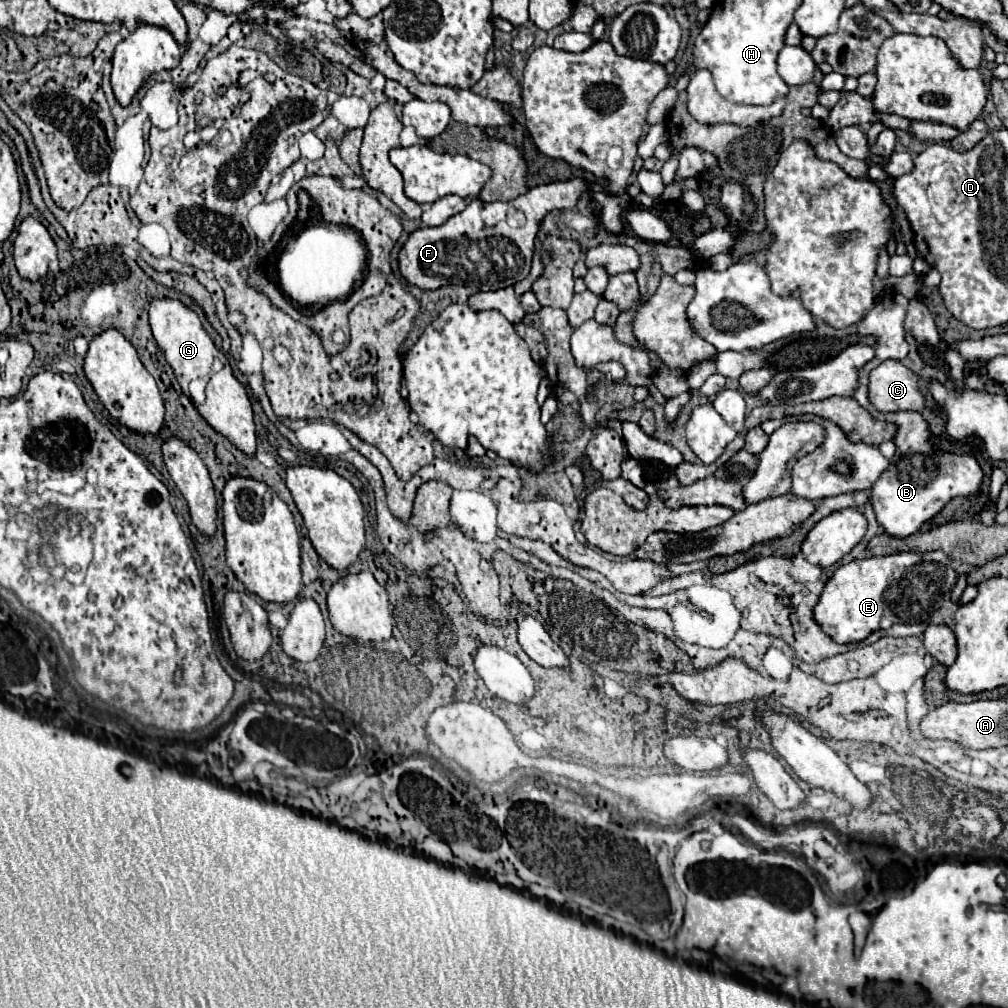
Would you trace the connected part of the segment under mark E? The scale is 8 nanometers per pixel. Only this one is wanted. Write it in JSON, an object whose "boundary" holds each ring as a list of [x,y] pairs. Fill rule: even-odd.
{"boundary":[[[942,551],[932,553],[898,553],[886,557],[866,557],[862,561],[852,561],[840,565],[834,575],[824,585],[820,601],[814,607],[814,619],[820,629],[830,635],[836,643],[858,643],[866,639],[872,631],[888,629],[894,623],[924,623],[928,617],[940,609],[942,597],[956,583],[956,571],[950,567],[950,559]]]}

